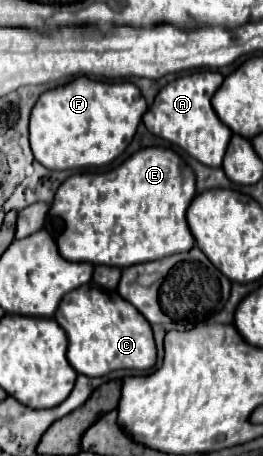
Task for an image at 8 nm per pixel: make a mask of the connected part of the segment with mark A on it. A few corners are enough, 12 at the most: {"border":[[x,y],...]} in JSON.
{"border":[[194,72],[158,92],[152,134],[222,166],[232,132],[210,104],[224,76]]}

